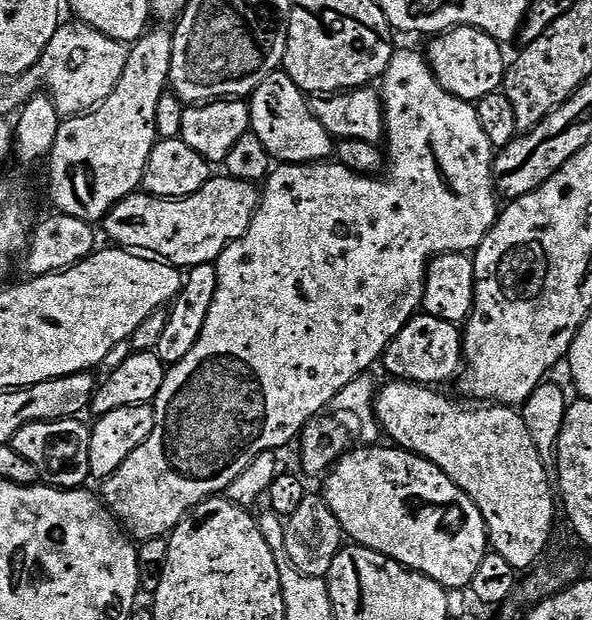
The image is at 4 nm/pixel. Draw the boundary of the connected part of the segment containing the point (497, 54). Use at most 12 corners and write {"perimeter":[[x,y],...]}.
{"perimeter":[[474,26],[430,37],[427,61],[451,96],[498,93],[502,43]]}

